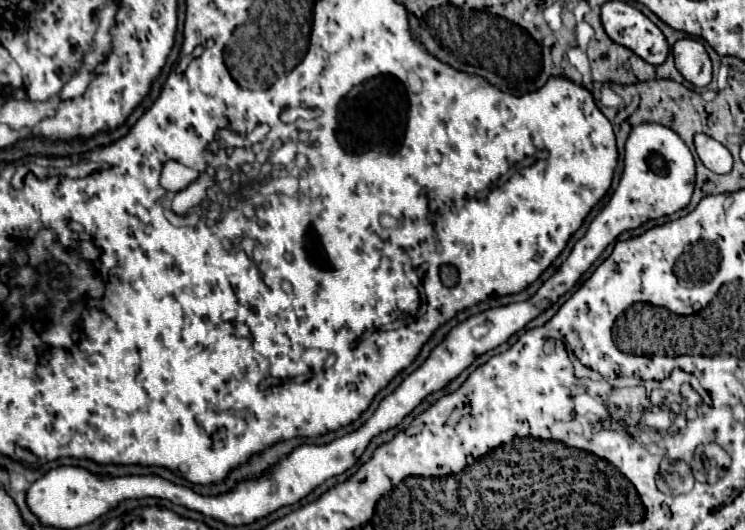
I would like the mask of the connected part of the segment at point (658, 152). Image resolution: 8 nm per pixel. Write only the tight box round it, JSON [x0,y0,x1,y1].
[540,123,696,301]

